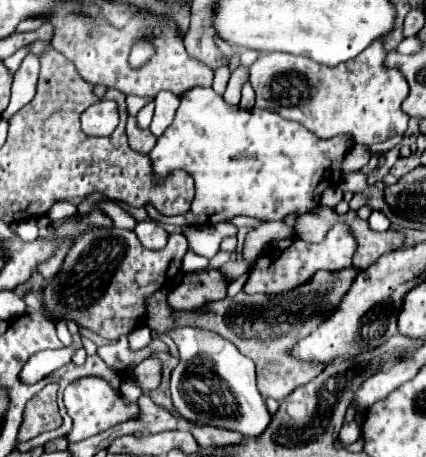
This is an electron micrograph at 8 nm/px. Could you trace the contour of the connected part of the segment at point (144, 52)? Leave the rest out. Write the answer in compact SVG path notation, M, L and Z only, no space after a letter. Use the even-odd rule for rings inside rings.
M142 39L142 41L138 41L138 43L132 47L132 53L130 53L130 57L128 57L128 63L130 63L130 67L138 69L138 67L142 67L144 63L148 63L154 53L156 53L156 47L154 47L148 39Z

